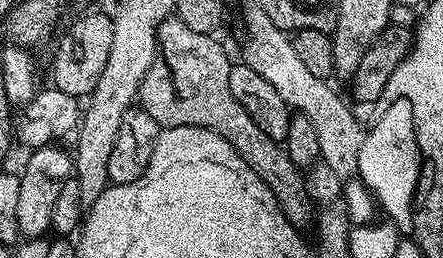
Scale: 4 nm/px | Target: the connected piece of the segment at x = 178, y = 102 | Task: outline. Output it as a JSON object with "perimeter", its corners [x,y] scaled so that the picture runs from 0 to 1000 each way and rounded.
{"perimeter":[[[406,70],[372,74],[357,101],[357,209],[316,329],[309,395],[336,438],[343,469],[357,477],[359,496],[458,492],[506,531],[506,547],[515,547],[515,562],[524,562],[524,578],[533,578],[533,593],[551,609],[560,655],[569,655],[569,671],[578,671],[578,686],[587,686],[587,702],[596,702],[605,733],[614,733],[646,853],[661,880],[688,888],[709,849],[713,791],[700,771],[695,733],[688,729],[684,651],[670,647],[659,609],[650,609],[643,566],[630,543],[605,531],[605,516],[596,516],[596,500],[587,500],[587,484],[569,469],[560,422],[551,422],[551,407],[542,407],[542,391],[524,376],[524,341],[515,333],[524,229],[510,217],[508,190],[488,155],[483,136],[442,128],[442,112],[424,112],[424,97],[415,97]]]}

